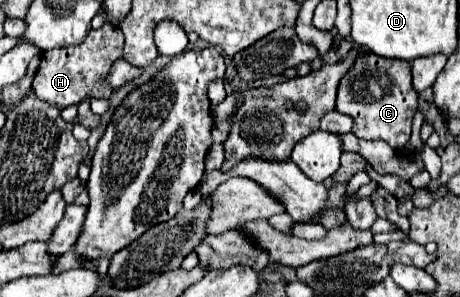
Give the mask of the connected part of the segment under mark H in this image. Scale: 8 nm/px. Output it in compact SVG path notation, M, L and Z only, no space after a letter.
M104 24L98 30L90 30L84 44L78 48L60 48L60 50L48 50L42 54L38 72L32 82L32 90L42 100L48 100L48 104L56 104L56 108L66 108L72 104L80 104L86 96L108 100L112 94L112 88L106 80L110 74L112 64L122 58L122 46L124 46L124 34L118 26Z

